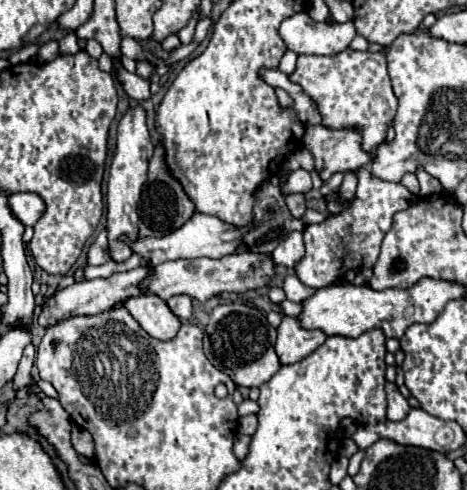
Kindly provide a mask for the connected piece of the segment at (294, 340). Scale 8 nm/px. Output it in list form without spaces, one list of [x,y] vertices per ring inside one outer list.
[[[284,316],[278,326],[278,338],[274,350],[280,364],[294,364],[314,352],[328,336],[320,330],[304,330],[296,318]]]

